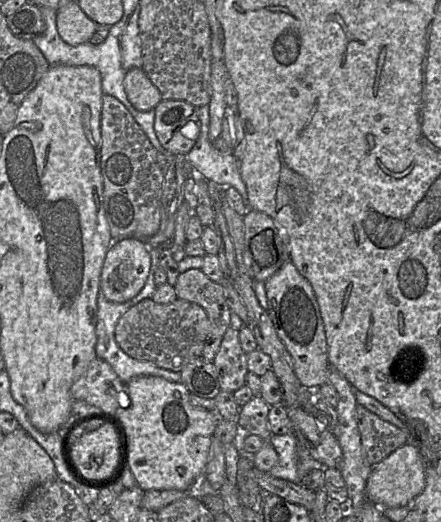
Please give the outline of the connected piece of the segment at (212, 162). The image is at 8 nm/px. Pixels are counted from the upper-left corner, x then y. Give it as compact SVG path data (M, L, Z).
M209 104L201 107L196 107L196 115L199 119L199 134L193 148L186 154L186 161L194 169L194 172L203 177L205 180L212 181L222 187L233 187L243 197L245 205L247 203L247 189L243 182L239 171L239 160L232 153L217 152L208 138L209 132Z

